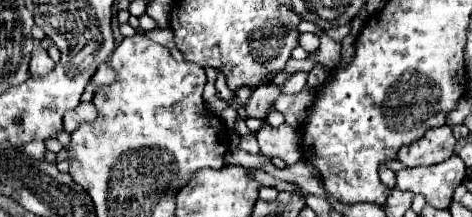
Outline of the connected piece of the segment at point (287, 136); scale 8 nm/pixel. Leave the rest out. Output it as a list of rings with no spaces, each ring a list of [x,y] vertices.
[[[290,125],[280,127],[264,127],[256,133],[260,153],[268,159],[280,157],[286,161],[286,165],[294,165],[302,159],[302,147],[300,147],[300,131]]]

